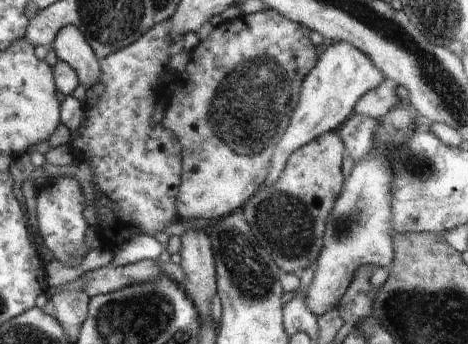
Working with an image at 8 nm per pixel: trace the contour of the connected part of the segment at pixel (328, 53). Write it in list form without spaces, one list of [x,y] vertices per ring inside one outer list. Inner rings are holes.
[[[339,41],[321,50],[319,60],[301,85],[299,100],[285,134],[277,143],[267,180],[259,187],[263,189],[275,184],[288,158],[298,148],[309,144],[318,136],[338,131],[341,125],[354,114],[355,105],[364,94],[387,82],[385,75],[372,63],[364,51],[348,42]]]

